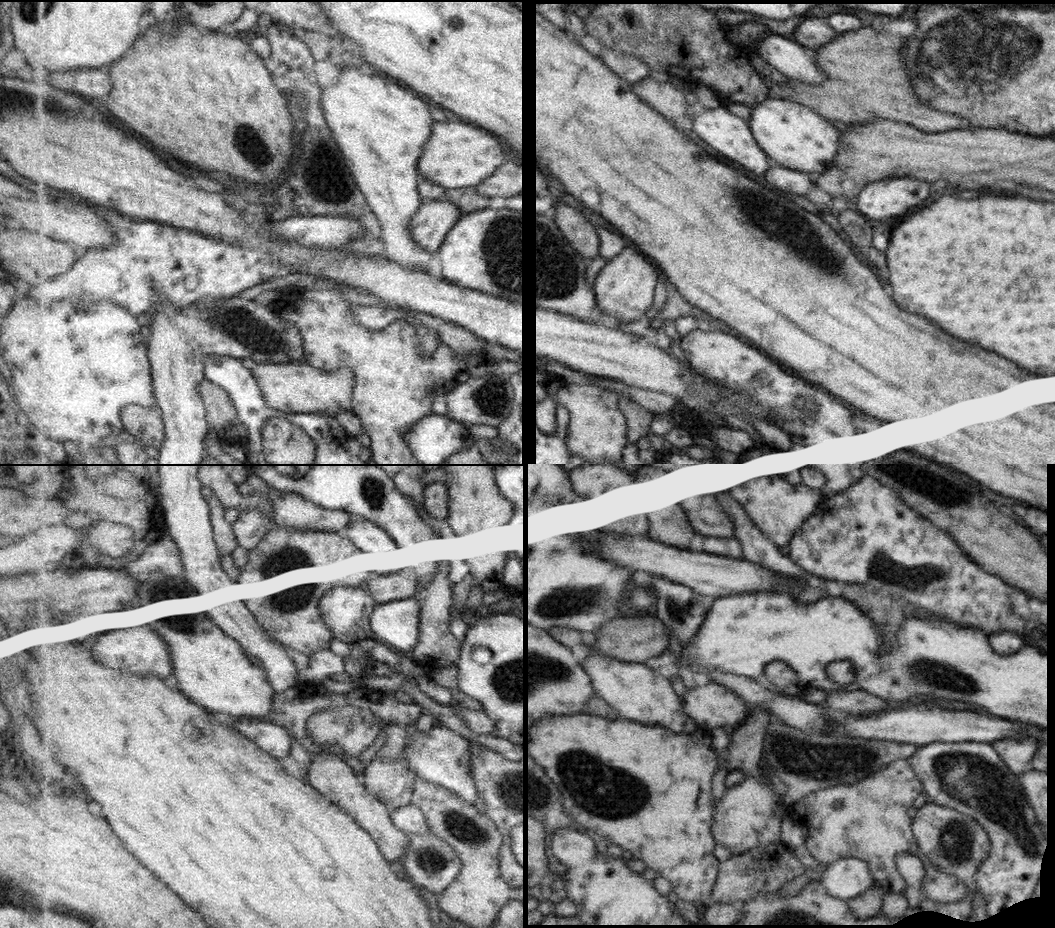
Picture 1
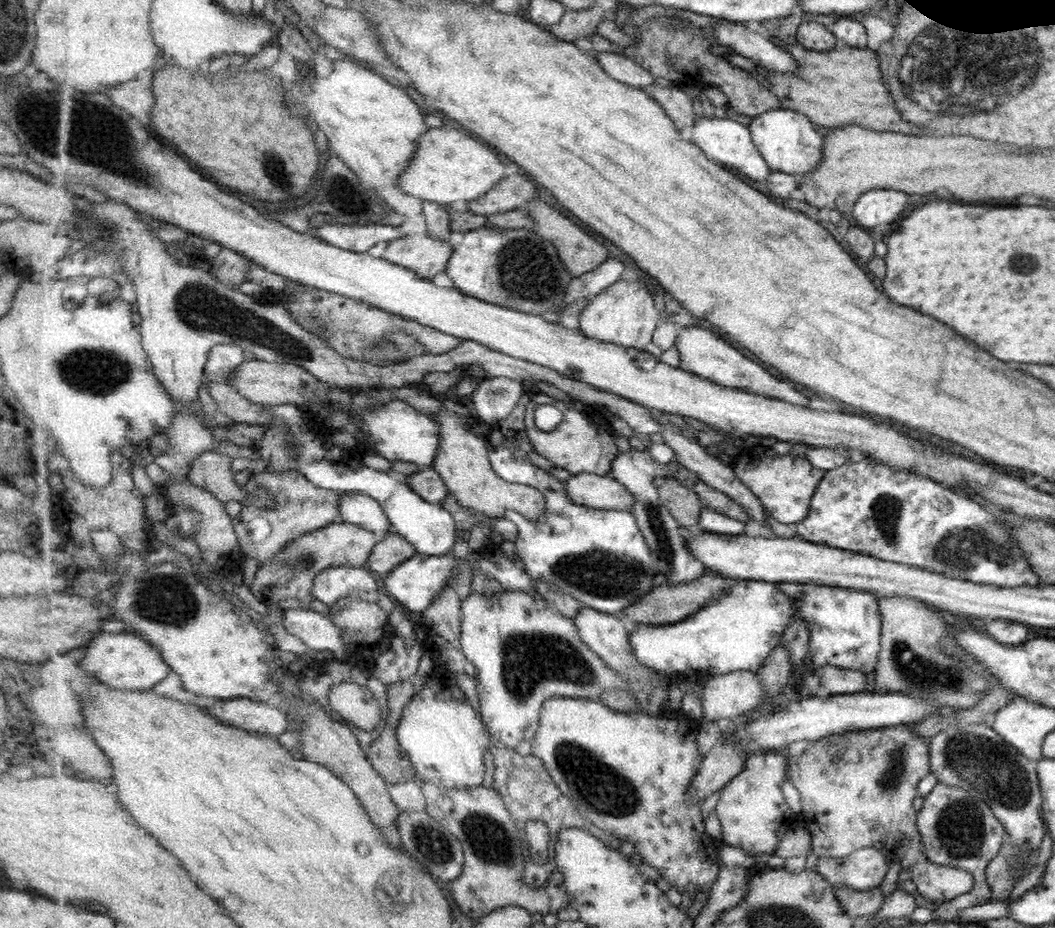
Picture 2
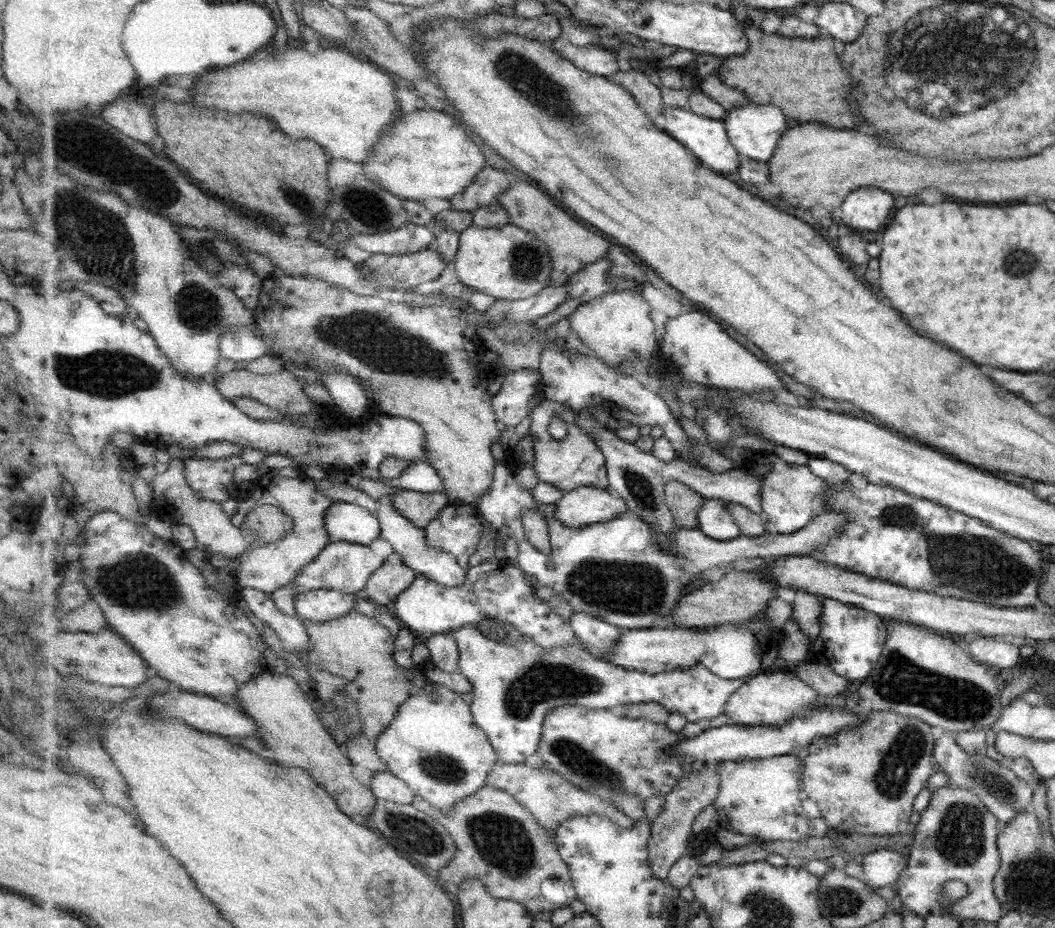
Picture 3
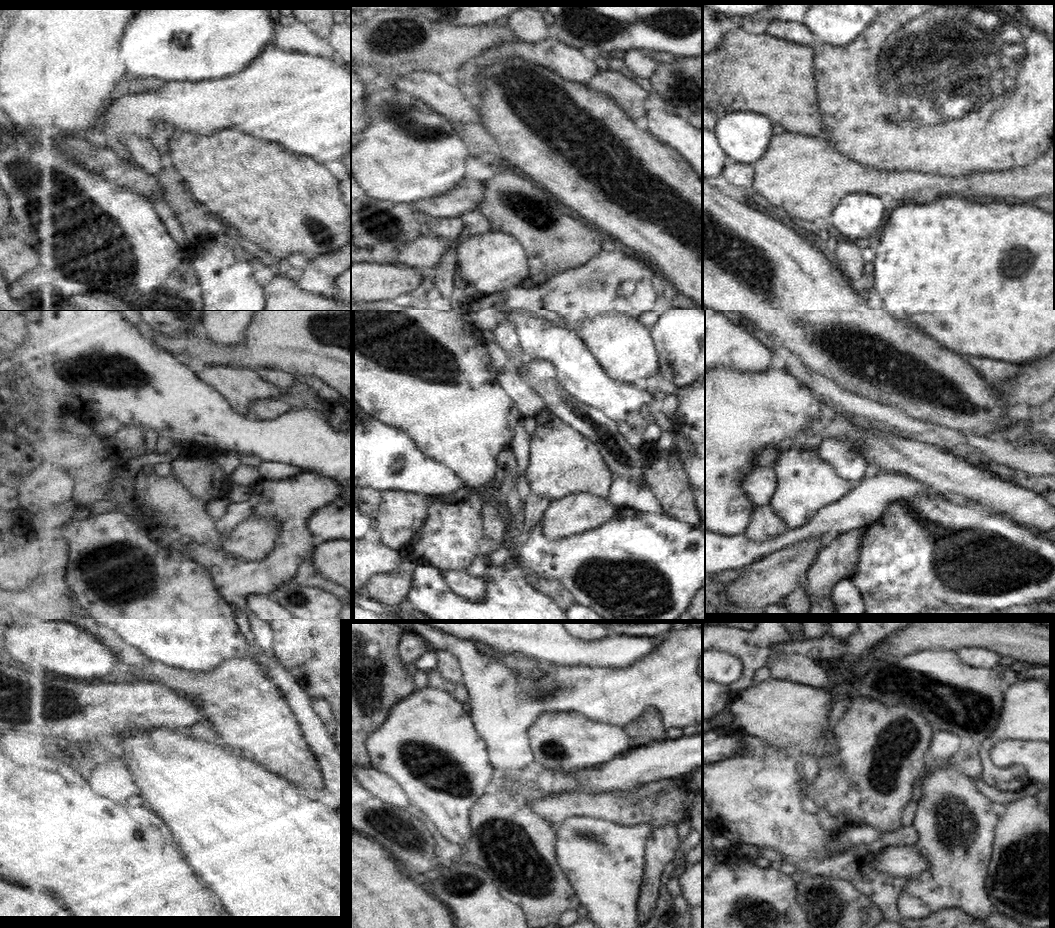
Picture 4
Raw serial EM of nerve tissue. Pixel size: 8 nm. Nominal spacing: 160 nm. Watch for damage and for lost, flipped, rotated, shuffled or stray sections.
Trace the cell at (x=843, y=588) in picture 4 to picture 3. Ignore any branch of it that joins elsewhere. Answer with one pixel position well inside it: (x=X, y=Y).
(x=852, y=639)

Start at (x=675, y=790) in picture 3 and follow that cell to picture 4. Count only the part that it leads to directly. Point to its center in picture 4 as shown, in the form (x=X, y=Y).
(x=664, y=843)

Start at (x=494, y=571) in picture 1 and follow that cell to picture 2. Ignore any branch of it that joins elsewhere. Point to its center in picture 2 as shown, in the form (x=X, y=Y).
(x=464, y=463)

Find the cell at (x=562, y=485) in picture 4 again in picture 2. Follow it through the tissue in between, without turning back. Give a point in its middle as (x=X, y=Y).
(x=583, y=446)

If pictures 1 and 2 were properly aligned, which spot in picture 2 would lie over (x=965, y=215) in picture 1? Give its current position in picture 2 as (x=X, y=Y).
(x=962, y=219)

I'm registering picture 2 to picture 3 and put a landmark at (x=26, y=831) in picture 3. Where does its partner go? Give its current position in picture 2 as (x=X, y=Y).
(x=39, y=828)

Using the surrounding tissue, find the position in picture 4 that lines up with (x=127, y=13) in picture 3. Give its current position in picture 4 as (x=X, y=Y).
(x=125, y=23)

